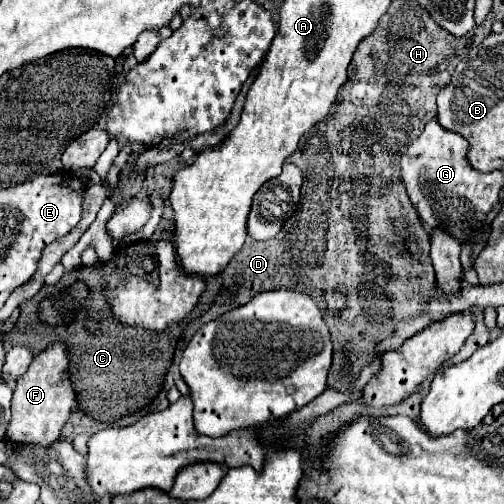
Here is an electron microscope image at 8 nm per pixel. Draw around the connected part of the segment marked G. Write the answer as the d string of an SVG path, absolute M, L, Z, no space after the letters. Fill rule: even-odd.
M437 118L425 124L421 136L409 146L401 156L401 176L405 182L407 196L415 206L421 226L425 232L443 230L455 236L461 244L475 244L479 238L489 240L491 226L485 222L489 212L499 204L499 192L503 186L503 174L497 172L479 172L469 164L467 158L469 142L451 130L445 130ZM455 202L455 206L453 206Z

